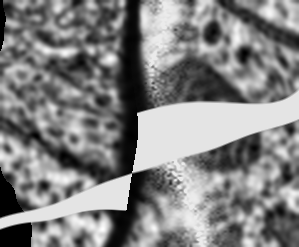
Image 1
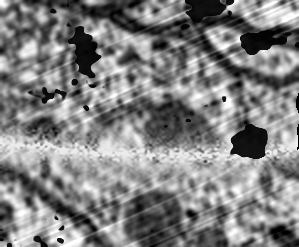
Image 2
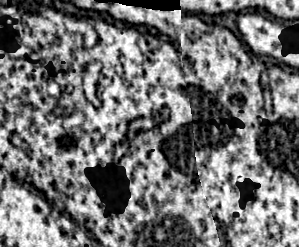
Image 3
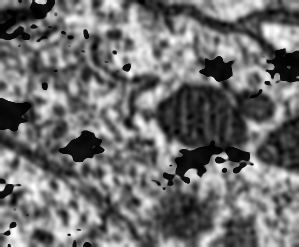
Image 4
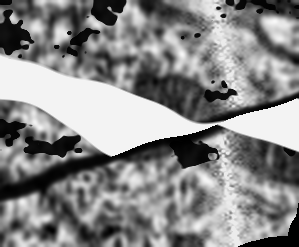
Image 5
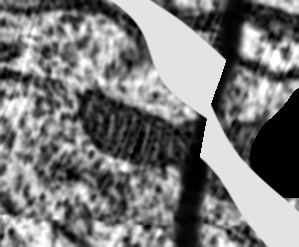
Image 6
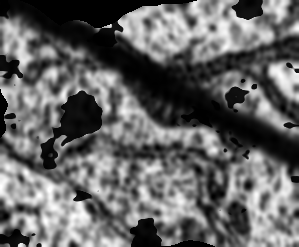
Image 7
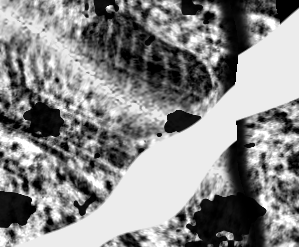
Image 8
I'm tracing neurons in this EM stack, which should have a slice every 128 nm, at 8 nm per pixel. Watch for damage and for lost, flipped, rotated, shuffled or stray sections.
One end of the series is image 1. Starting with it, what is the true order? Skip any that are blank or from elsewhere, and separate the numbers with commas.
1, 2, 3, 4, 5, 6, 7, 8

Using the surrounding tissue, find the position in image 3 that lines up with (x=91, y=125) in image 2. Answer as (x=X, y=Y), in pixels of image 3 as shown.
(x=123, y=143)

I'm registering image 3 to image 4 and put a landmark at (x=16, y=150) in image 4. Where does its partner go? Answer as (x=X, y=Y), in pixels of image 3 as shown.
(x=2, y=169)

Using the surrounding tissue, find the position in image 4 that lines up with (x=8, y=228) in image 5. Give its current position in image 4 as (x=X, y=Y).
(x=59, y=222)

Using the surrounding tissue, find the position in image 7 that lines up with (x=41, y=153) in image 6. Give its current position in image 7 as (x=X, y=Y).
(x=101, y=139)

